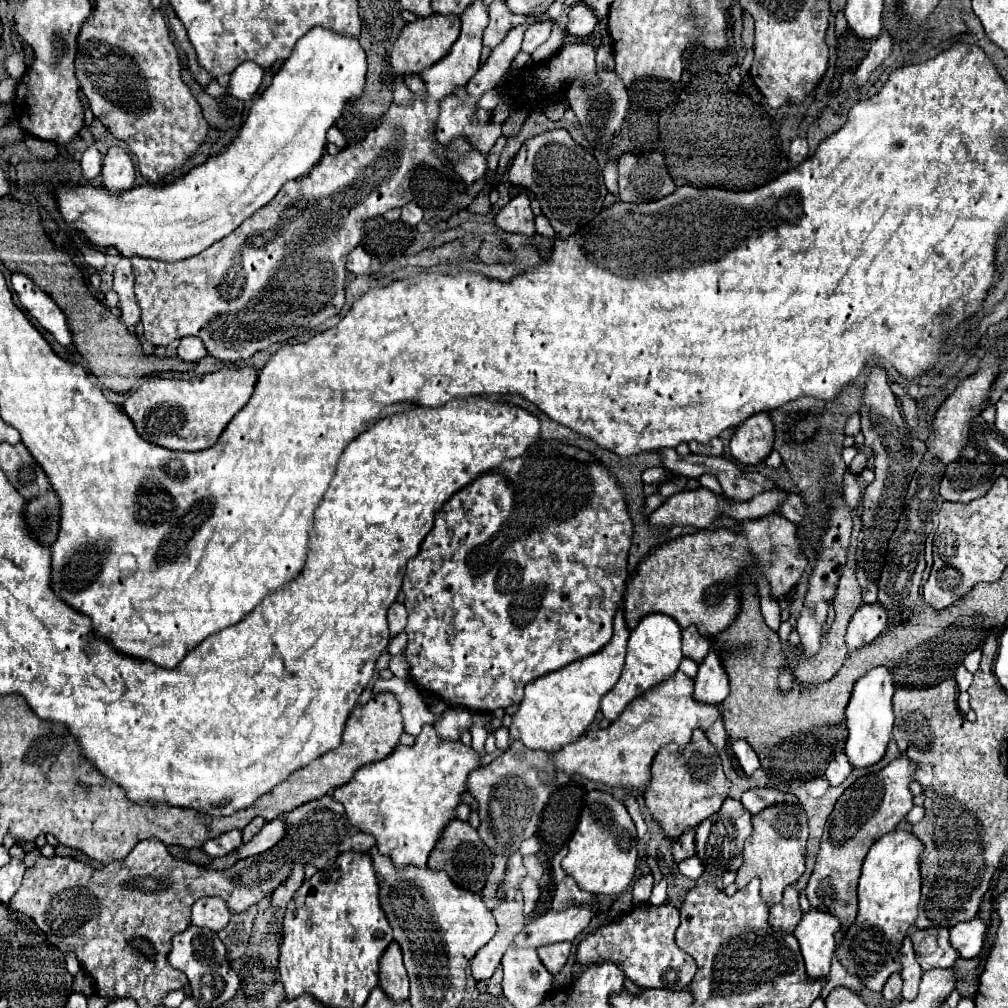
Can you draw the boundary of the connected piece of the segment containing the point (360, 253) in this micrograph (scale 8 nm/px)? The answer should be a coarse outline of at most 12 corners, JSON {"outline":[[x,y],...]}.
{"outline":[[362,246],[350,252],[346,268],[356,276],[370,272],[370,256]]}

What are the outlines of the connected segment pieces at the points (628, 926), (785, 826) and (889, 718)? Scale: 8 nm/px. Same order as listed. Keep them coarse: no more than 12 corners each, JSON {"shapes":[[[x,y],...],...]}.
{"shapes":[[[670,904],[588,934],[578,964],[612,960],[640,988],[680,992],[696,962]],[[798,804],[752,816],[738,888],[762,898],[804,874],[808,816]],[[890,670],[866,672],[846,708],[852,768],[886,754],[894,724]]]}

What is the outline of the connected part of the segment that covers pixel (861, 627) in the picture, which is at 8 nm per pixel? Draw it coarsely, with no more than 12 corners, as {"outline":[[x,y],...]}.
{"outline":[[878,602],[860,606],[848,624],[848,650],[874,642],[888,614]]}

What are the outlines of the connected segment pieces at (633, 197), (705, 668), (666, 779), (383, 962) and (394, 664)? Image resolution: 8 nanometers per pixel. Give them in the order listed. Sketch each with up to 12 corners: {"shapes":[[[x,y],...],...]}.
{"shapes":[[[660,152],[618,160],[620,200],[642,204],[676,190]],[[718,648],[698,666],[694,698],[722,704],[730,692]],[[702,730],[662,746],[644,792],[676,840],[728,798],[730,780]],[[394,940],[380,958],[378,984],[392,1000],[408,998],[408,974]],[[401,654],[392,656],[389,669],[397,677],[408,678],[410,666]]]}

